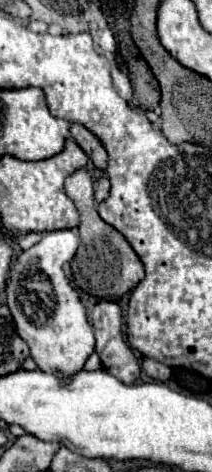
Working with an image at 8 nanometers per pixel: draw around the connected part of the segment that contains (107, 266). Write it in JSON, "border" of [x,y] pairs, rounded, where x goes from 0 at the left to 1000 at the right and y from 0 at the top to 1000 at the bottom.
{"border":[[[373,356],[344,369],[325,369],[307,381],[307,403],[382,453],[382,475],[373,475],[382,521],[354,547],[335,551],[354,606],[458,631],[552,631],[552,627],[618,619],[684,585],[675,555],[656,551],[618,517],[590,508],[590,500],[467,462],[448,445],[458,428],[439,419],[439,386],[429,386],[420,364]]]}

